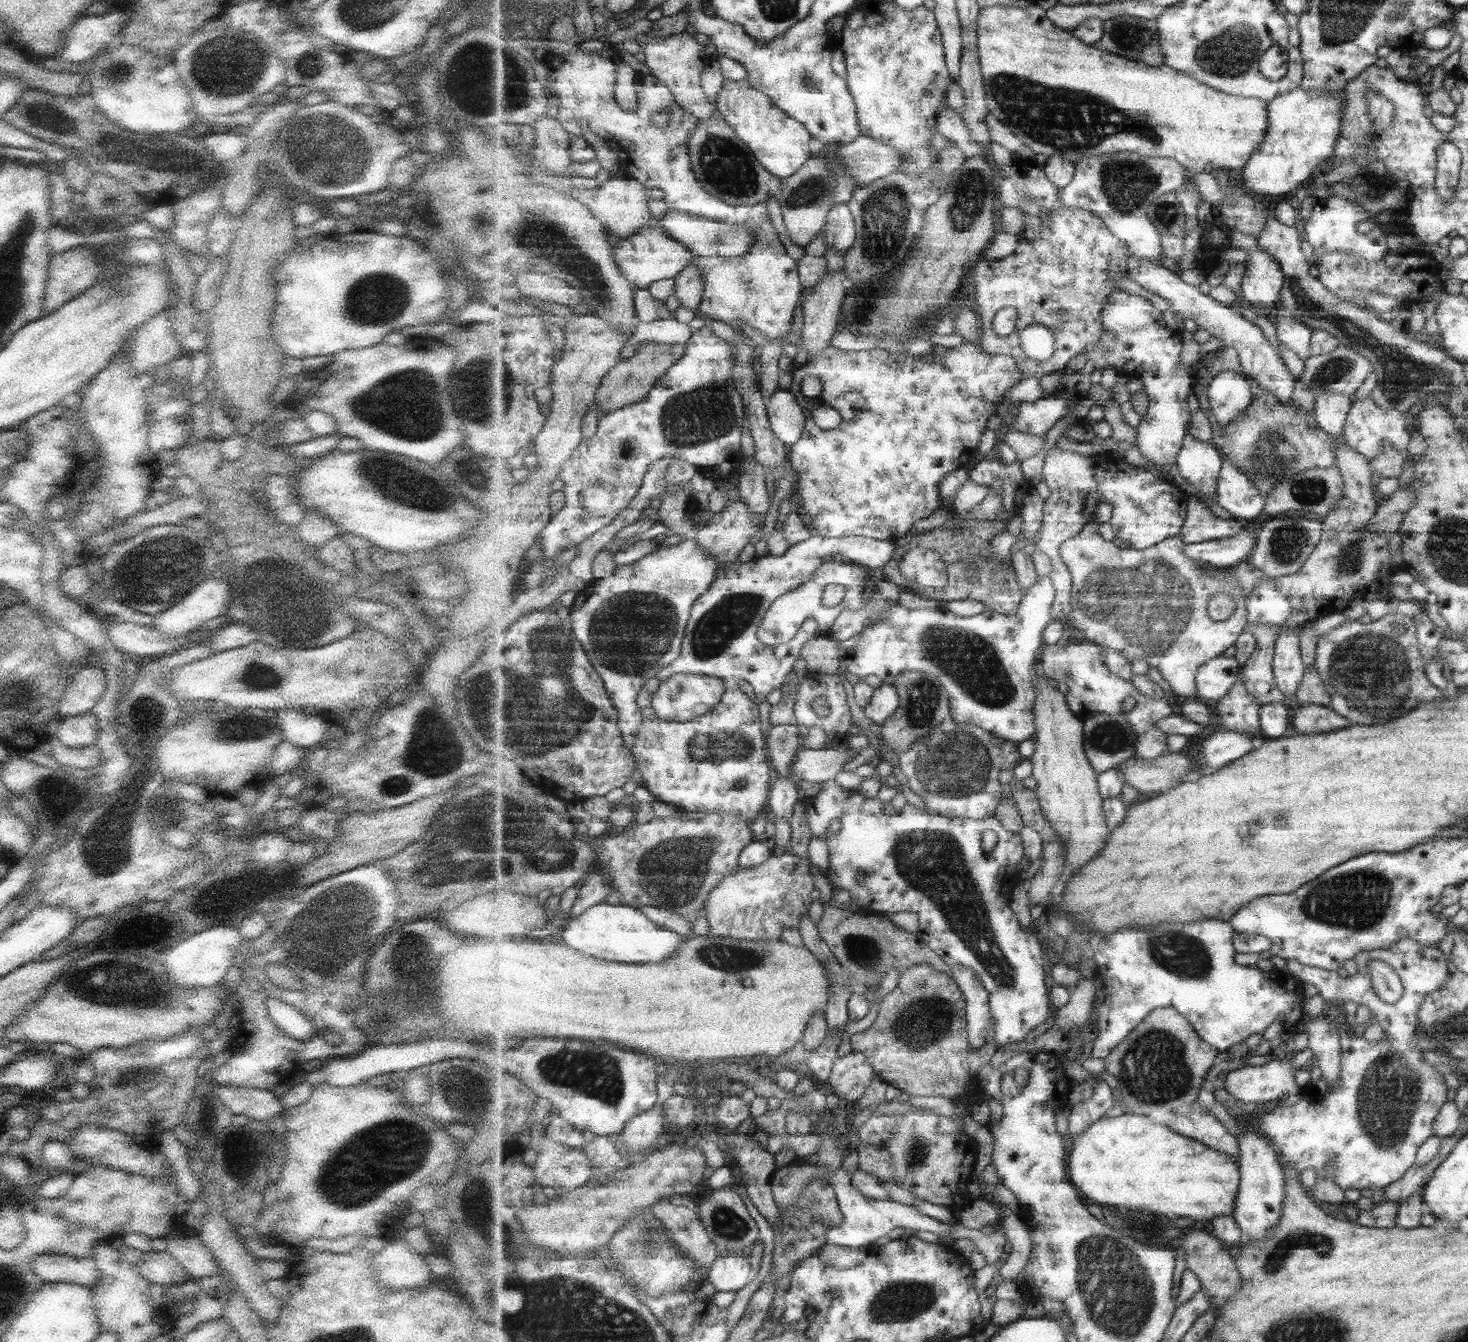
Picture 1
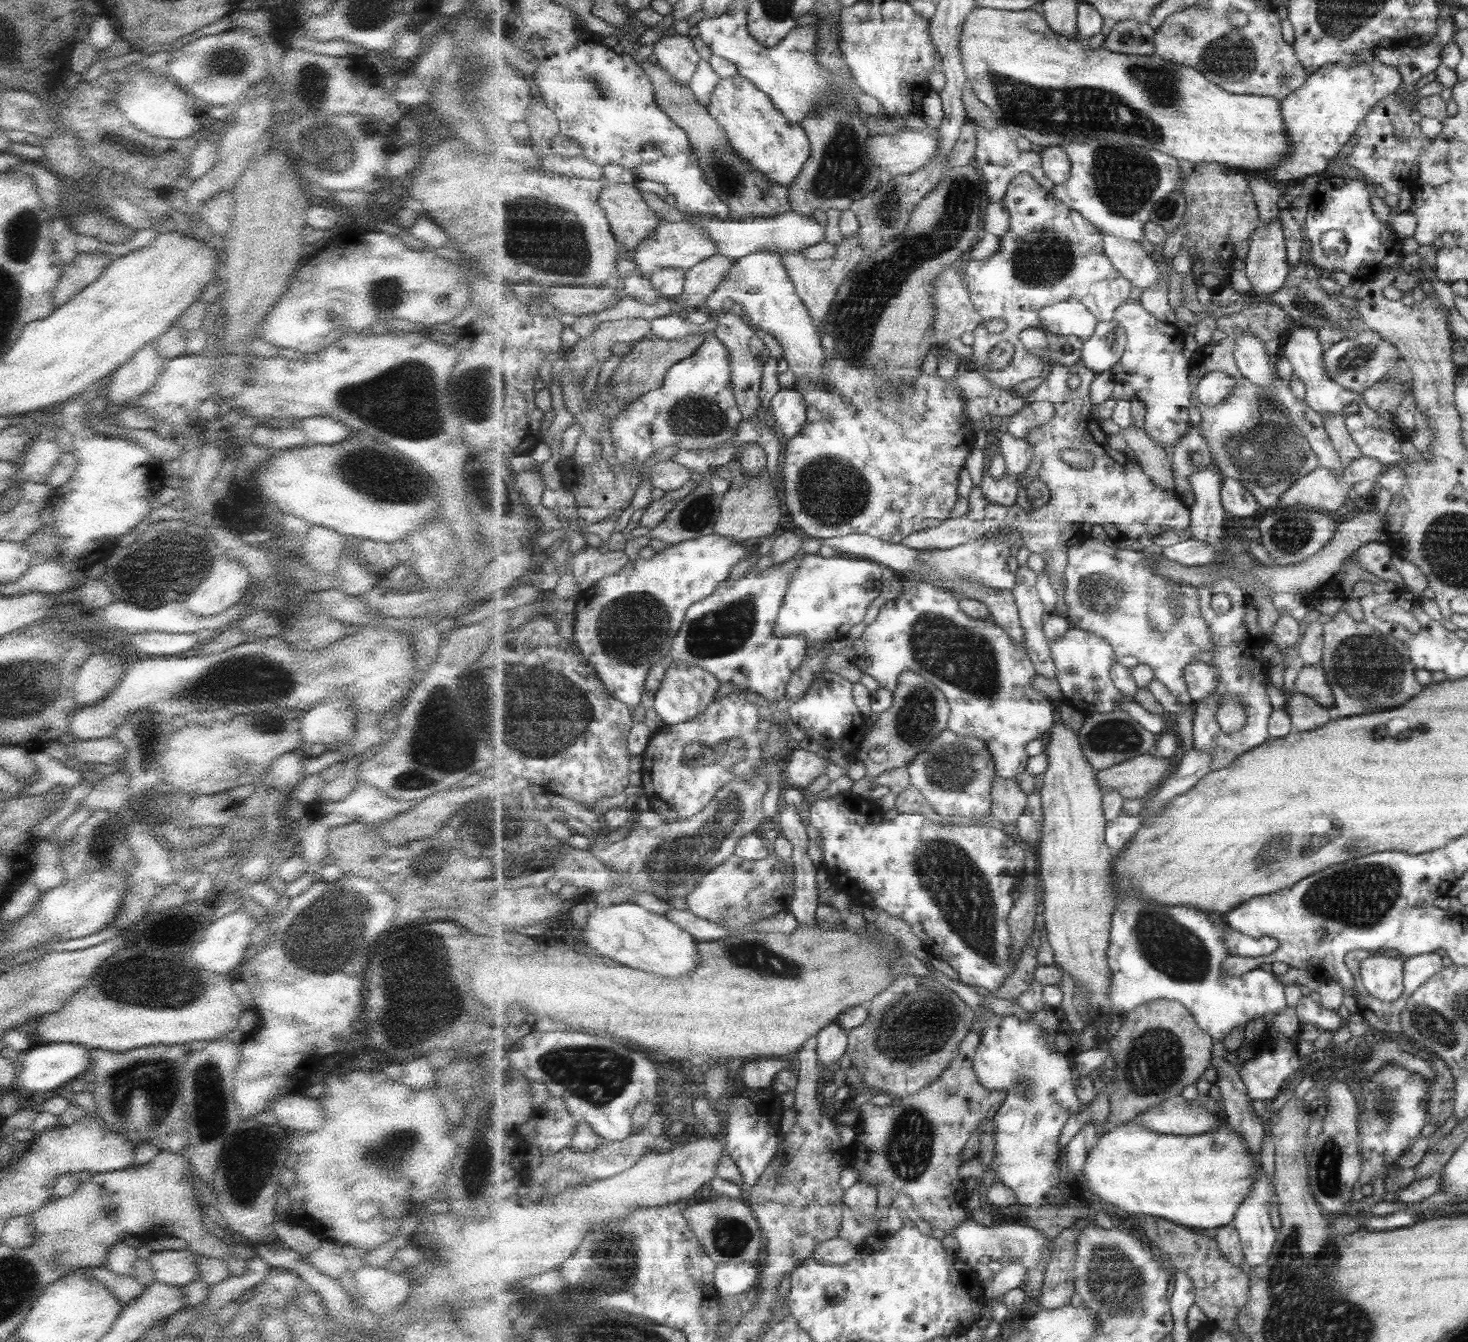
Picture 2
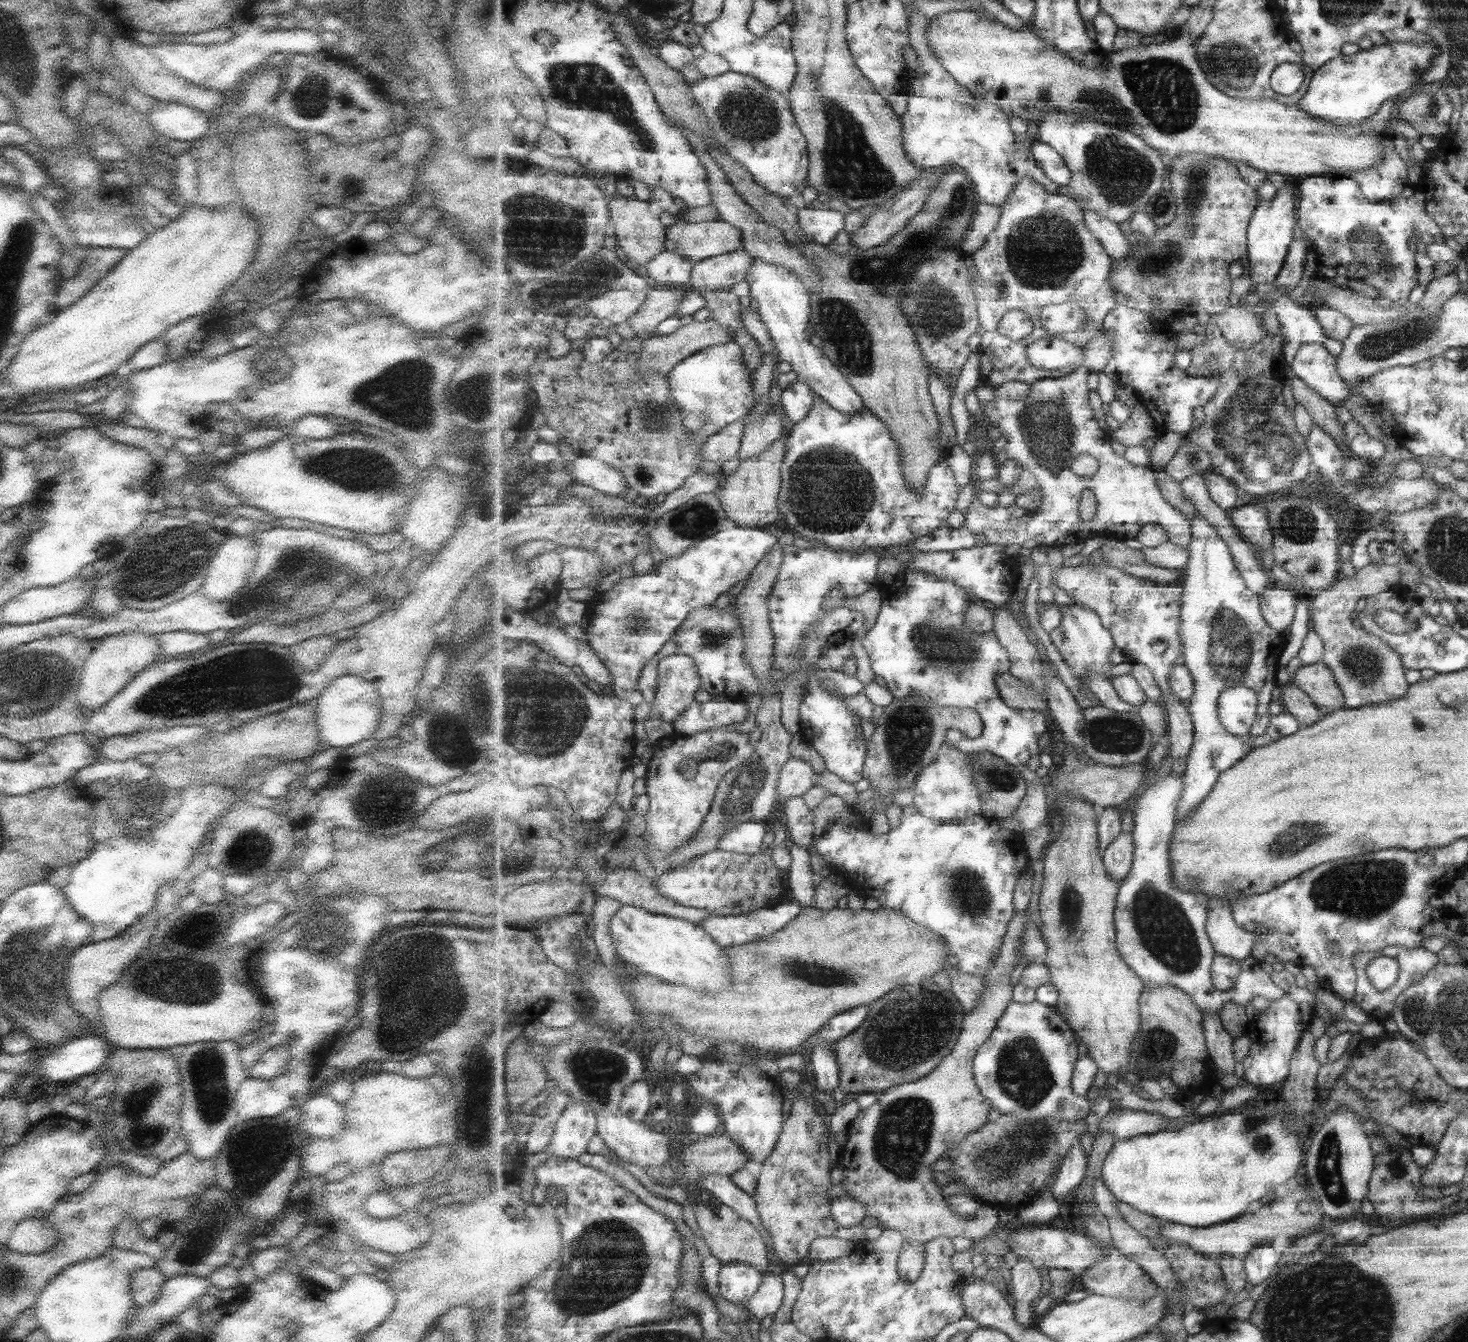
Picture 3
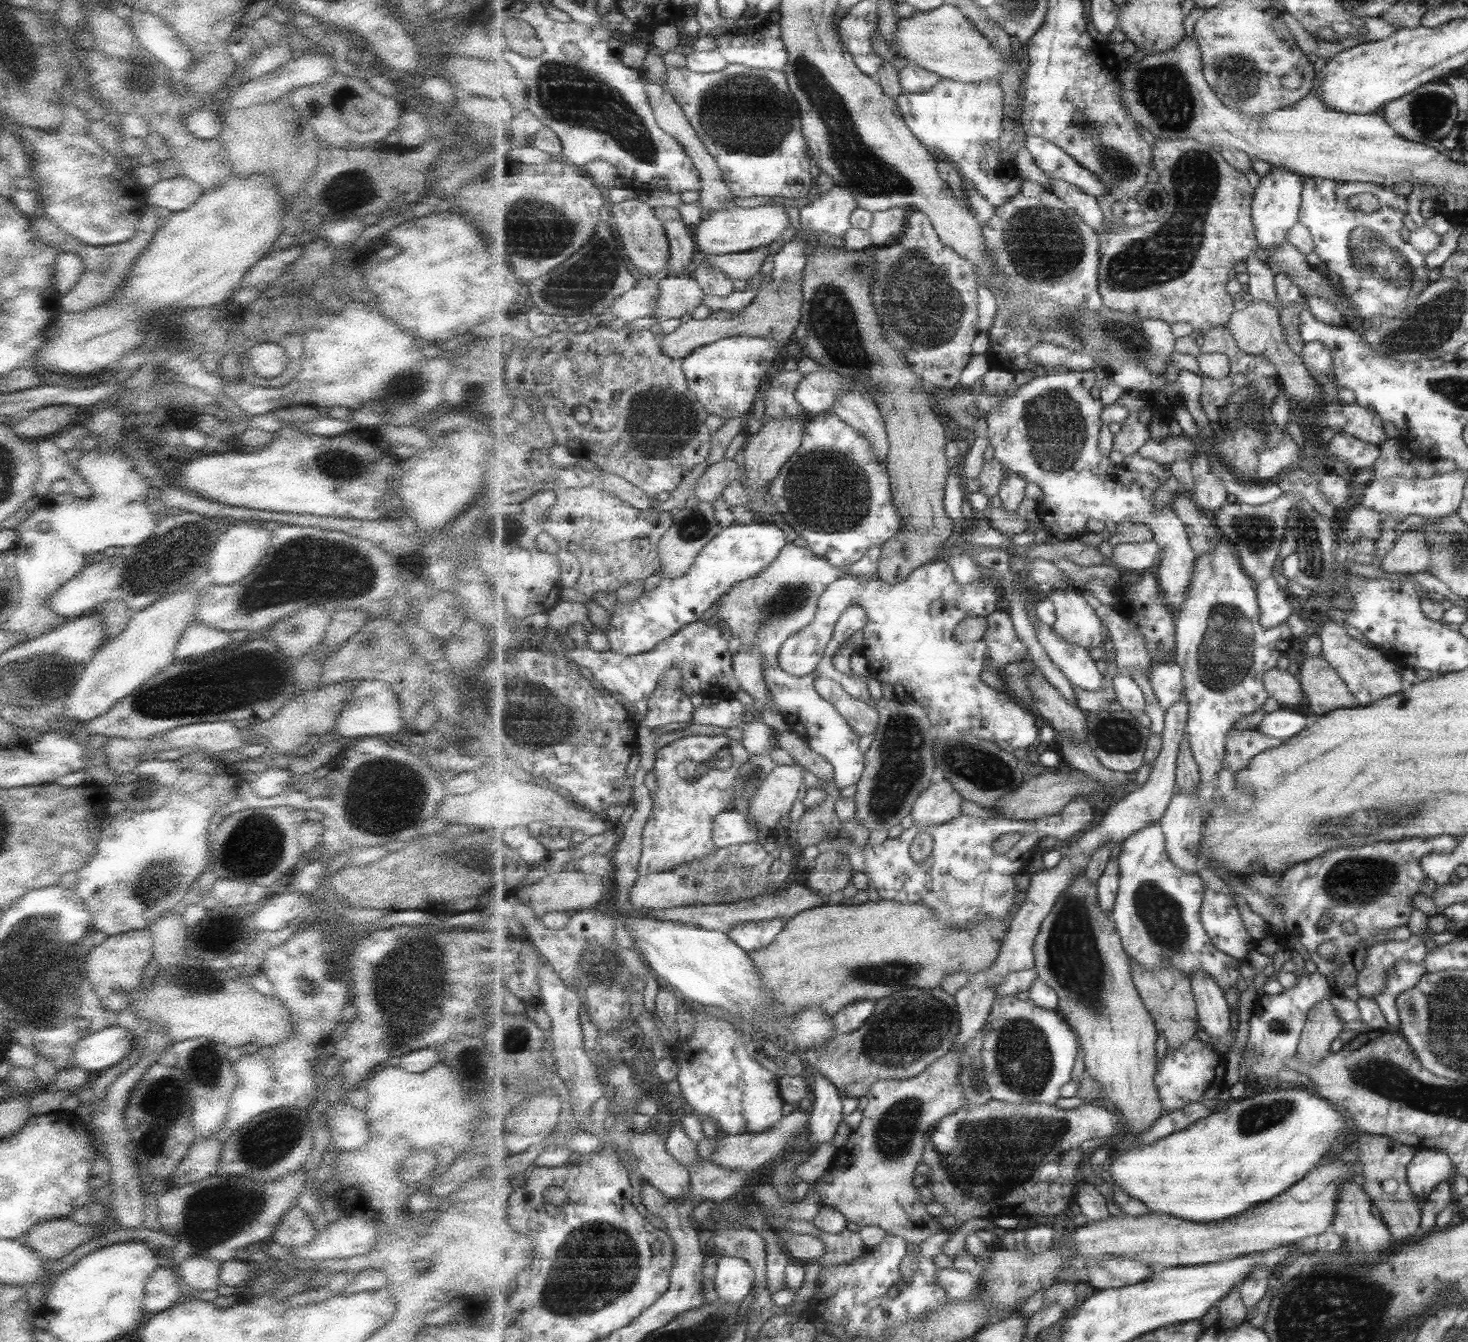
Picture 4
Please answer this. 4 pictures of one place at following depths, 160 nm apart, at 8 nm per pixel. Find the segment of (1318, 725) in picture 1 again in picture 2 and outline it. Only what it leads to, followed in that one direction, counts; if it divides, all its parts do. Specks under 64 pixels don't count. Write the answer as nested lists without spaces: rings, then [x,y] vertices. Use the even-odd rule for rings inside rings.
[[[1291,694],[1285,709],[1291,715],[1293,733],[1315,730],[1333,721],[1329,708],[1306,694]]]

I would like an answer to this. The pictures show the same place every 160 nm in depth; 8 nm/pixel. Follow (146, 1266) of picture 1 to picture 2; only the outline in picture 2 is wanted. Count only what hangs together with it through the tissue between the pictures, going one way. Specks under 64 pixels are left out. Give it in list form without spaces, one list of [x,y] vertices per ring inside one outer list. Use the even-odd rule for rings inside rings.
[[[189,1246],[183,1250],[152,1252],[148,1260],[157,1282],[181,1287],[200,1278],[196,1256]]]

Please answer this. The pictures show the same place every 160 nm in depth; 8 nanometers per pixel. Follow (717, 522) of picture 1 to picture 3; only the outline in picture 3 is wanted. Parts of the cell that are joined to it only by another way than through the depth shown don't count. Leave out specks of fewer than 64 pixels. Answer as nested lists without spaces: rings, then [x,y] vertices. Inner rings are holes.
[[[788,431],[759,456],[740,462],[734,473],[726,477],[726,481],[716,495],[731,525],[763,529],[775,523],[775,520],[779,521],[781,514],[778,496],[782,492],[782,466],[787,455],[786,438]]]

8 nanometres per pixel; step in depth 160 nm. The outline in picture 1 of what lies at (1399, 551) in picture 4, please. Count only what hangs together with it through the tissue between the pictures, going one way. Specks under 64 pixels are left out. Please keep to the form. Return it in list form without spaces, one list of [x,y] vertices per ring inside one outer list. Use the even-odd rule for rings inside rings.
[[[1395,612],[1367,624],[1353,619],[1327,631],[1319,639],[1314,665],[1330,692],[1330,708],[1338,711],[1353,725],[1383,724],[1409,712],[1415,704],[1438,701],[1441,698],[1439,690],[1431,686],[1423,674],[1423,656],[1418,650],[1417,630],[1413,621],[1409,619],[1407,624],[1403,624],[1403,615],[1399,620],[1399,614],[1395,618]]]

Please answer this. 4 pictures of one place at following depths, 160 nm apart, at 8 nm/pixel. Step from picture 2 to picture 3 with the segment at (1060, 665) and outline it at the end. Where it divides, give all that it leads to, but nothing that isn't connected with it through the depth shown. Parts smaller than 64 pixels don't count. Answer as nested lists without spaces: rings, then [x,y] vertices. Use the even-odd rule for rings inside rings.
[[[1063,605],[1063,620],[1053,629],[1049,636],[1063,661],[1071,668],[1073,674],[1078,677],[1083,688],[1088,689],[1086,678],[1089,673],[1103,673],[1113,680],[1109,668],[1113,665],[1109,662],[1111,652],[1116,648],[1112,632],[1102,623],[1101,617],[1093,609],[1078,605]]]

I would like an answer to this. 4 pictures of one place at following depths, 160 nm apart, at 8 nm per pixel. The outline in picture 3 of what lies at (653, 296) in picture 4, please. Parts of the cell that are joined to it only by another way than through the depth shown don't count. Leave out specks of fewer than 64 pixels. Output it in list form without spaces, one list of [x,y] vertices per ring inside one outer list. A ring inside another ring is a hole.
[[[650,285],[644,291],[615,290],[602,292],[599,296],[588,300],[585,308],[603,320],[605,324],[623,324],[637,314],[637,311],[647,300],[648,292],[653,287],[654,285]]]

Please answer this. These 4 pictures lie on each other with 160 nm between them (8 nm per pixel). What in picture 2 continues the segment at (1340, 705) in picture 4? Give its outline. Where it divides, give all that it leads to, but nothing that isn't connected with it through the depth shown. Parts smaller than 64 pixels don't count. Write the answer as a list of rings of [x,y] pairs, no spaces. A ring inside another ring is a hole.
[[[1323,665],[1304,666],[1297,677],[1295,693],[1309,695],[1319,704],[1331,708],[1335,704],[1334,690],[1331,688]]]

